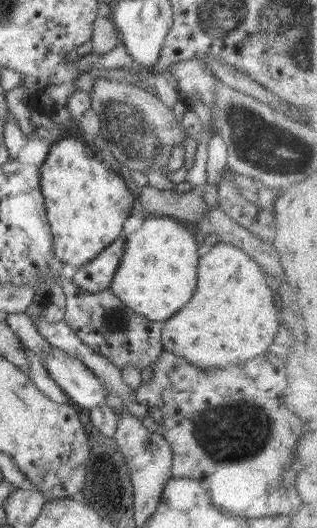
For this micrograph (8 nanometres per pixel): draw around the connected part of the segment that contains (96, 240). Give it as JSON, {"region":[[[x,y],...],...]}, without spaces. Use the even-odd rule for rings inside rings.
{"region":[[[64,135],[49,149],[47,159],[40,167],[41,192],[53,238],[53,254],[69,271],[77,270],[99,256],[105,247],[125,232],[123,223],[131,215],[134,197],[123,163],[116,161],[106,144],[101,145],[97,157],[101,161],[79,137]]]}

